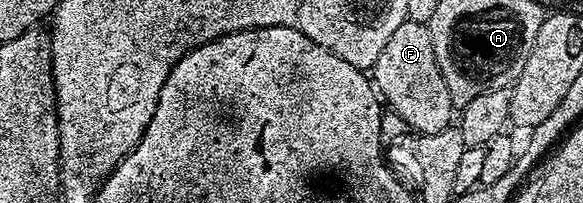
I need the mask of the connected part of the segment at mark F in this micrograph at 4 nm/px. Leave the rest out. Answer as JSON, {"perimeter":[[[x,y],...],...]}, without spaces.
{"perimeter":[[[406,19],[397,26],[385,50],[381,50],[381,58],[377,58],[373,83],[382,103],[390,111],[401,114],[412,133],[437,134],[437,130],[452,127],[453,105],[449,86],[445,86],[445,78],[441,78],[441,70],[433,54],[433,38],[426,24]]]}

